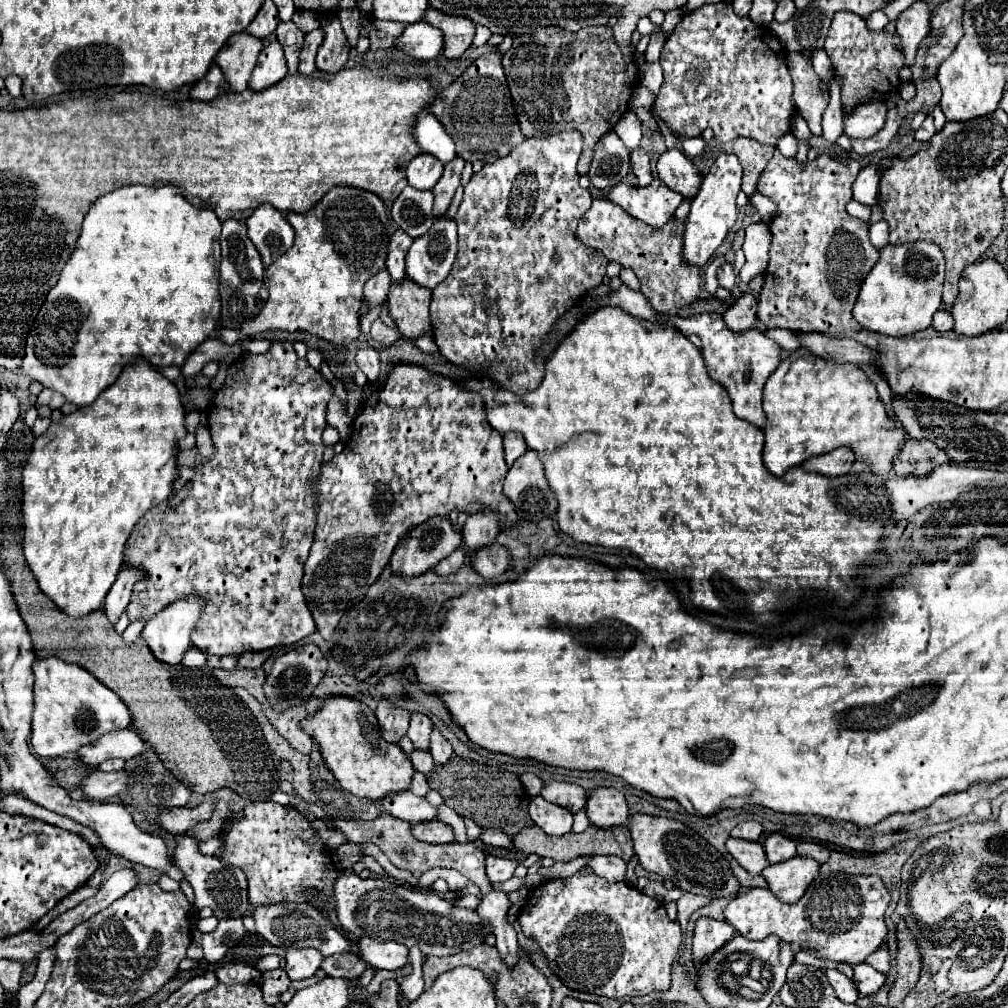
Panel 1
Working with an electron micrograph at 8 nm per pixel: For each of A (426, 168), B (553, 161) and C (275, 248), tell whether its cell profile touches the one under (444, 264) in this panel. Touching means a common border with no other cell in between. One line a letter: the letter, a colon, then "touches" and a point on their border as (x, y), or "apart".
A: apart
B: touches (456, 254)
C: apart

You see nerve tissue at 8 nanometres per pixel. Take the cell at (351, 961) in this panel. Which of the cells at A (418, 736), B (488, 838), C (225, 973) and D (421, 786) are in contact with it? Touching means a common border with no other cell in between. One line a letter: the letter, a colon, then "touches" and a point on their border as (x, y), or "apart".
A: apart
B: apart
C: apart
D: apart

